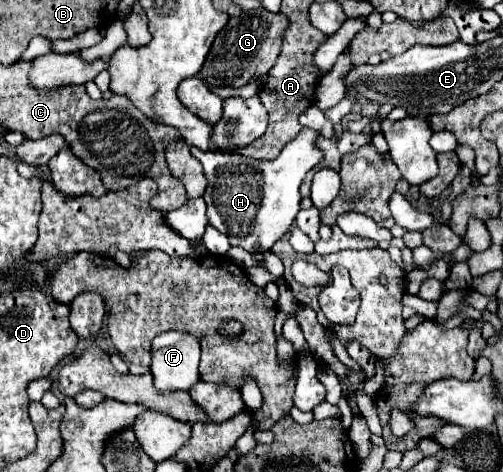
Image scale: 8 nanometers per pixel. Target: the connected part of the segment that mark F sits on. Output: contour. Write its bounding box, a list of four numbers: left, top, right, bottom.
[152,331,200,391]

